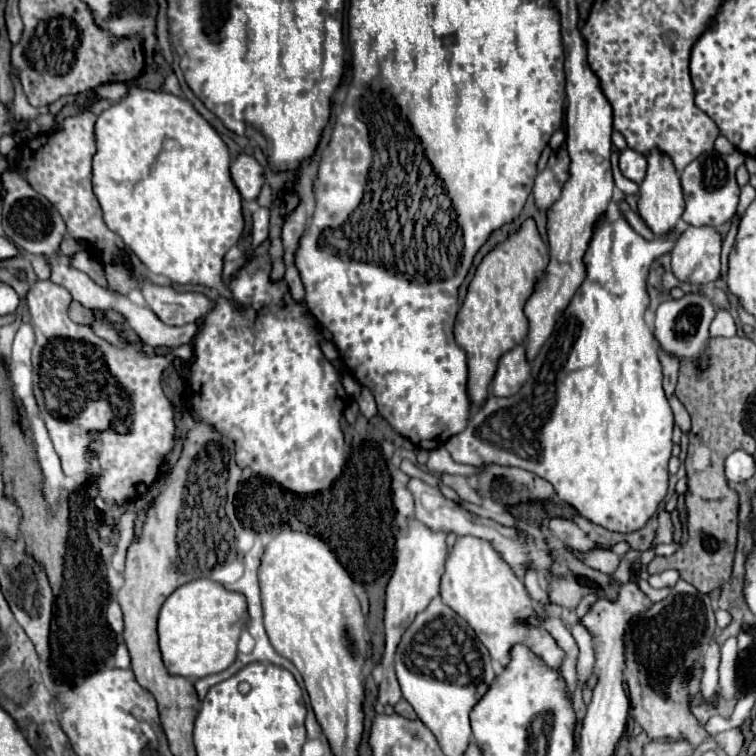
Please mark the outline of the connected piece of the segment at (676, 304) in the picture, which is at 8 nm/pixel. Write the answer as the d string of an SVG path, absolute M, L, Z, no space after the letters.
M685 295L683 299L671 299L671 301L663 301L659 305L659 309L655 311L657 319L655 319L655 335L657 341L661 345L663 351L675 355L675 357L689 357L689 359L699 359L699 353L703 351L703 345L709 337L709 323L715 315L715 307L711 305L711 301L701 295Z

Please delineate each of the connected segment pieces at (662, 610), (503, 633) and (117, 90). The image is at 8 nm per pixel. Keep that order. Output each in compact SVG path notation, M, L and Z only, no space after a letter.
M679 579L671 595L659 603L653 603L649 615L635 617L633 625L625 633L625 657L627 657L627 685L631 699L631 715L643 727L651 741L657 739L687 739L695 747L709 737L705 727L701 729L697 717L691 713L689 695L685 689L685 673L699 661L701 643L711 641L715 633L715 617L709 595L701 595L691 583Z
M477 537L457 539L445 563L441 597L445 605L459 613L475 629L479 641L483 641L483 645L489 649L491 659L501 667L507 667L507 663L511 661L511 647L521 643L529 647L529 651L539 657L549 669L561 673L565 651L557 645L551 633L547 633L539 625L529 623L529 619L539 619L535 605L523 581L511 573L509 565L495 553L495 549L491 549L489 541Z
M107 83L107 85L99 85L95 89L95 95L107 99L109 103L117 103L121 97L125 97L125 93L127 93L125 83Z

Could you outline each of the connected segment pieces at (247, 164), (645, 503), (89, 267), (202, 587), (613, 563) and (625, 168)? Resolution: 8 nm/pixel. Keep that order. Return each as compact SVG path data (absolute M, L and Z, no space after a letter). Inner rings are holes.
M239 153L237 159L231 163L231 177L243 199L257 199L263 185L263 171L255 157Z
M621 217L613 223L607 223L605 219L601 219L597 223L595 235L589 243L589 249L585 253L585 265L587 265L587 277L583 281L583 285L579 287L579 291L575 293L575 297L571 299L569 307L565 309L563 317L557 321L553 335L547 339L547 343L541 347L539 355L535 357L535 361L531 363L531 377L527 379L527 383L523 385L523 389L519 393L515 393L513 397L495 397L489 395L487 403L481 407L479 413L471 415L469 425L453 435L447 443L445 449L451 453L453 461L457 463L465 463L465 465L483 465L483 463L497 463L497 465L509 465L509 467L521 467L527 471L537 473L539 477L543 477L545 481L549 481L555 487L557 497L575 507L577 513L585 519L589 519L595 525L605 527L607 531L613 533L633 533L637 529L641 529L657 511L659 503L663 501L667 487L669 487L669 471L667 471L667 463L671 459L671 449L673 449L673 413L669 407L669 401L663 393L663 385L661 385L661 363L657 359L657 351L653 347L653 335L649 331L649 327L643 321L643 313L649 305L649 297L647 297L647 269L651 265L653 259L657 259L663 253L669 253L675 245L675 241L679 239L679 231L669 231L667 235L659 237L657 241L645 241L641 235L637 235L631 225Z
M77 251L77 253L73 253L73 255L71 255L71 265L73 265L75 269L87 273L97 285L107 287L107 281L105 281L105 277L103 277L103 269L101 269L101 265L99 265L89 253L85 253L85 251Z
M195 579L175 589L159 613L159 649L171 675L201 679L225 671L237 655L239 633L247 623L247 603L241 593L227 591L221 583Z
M591 549L589 553L575 553L575 557L579 561L583 561L587 567L597 569L597 571L607 573L607 575L611 575L619 565L617 555L611 549Z
M625 149L619 153L619 169L627 179L641 183L647 171L647 157L633 149Z

